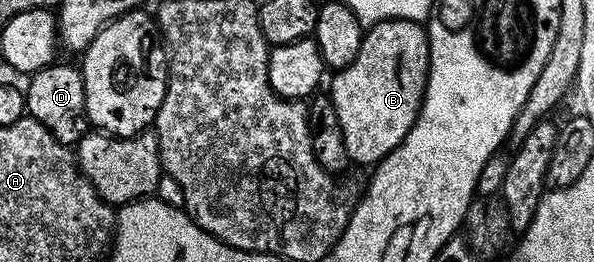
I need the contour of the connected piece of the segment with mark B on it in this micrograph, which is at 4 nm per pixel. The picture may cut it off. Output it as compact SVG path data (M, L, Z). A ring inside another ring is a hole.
M392 19L371 25L363 32L356 59L333 74L334 82L328 90L329 99L336 107L336 116L340 118L340 127L344 127L344 147L348 147L348 155L355 166L377 165L402 142L408 131L412 131L412 123L416 123L426 97L429 70L430 37L426 34L425 24Z

